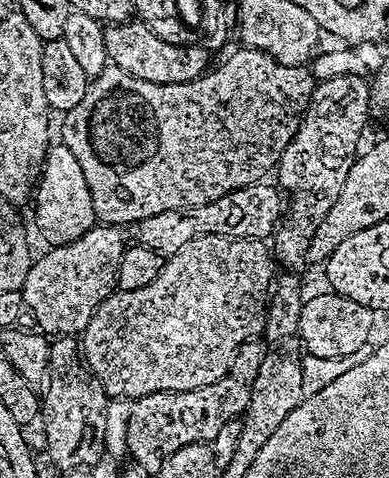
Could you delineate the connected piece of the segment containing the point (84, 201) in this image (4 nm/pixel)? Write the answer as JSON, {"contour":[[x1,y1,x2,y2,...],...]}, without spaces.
{"contour":[[62,142,54,143,47,149,42,172,36,183,34,202,35,224,50,247,65,246,79,239,96,223,95,209,92,208,92,198,85,176,82,175,81,164]]}

